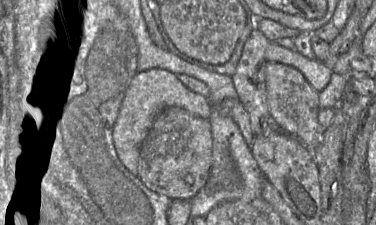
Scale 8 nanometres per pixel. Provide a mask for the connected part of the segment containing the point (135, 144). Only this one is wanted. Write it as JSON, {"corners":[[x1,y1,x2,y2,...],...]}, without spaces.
{"corners":[[163,68,137,70,128,83,112,132,119,158,136,175,142,143,156,116,167,107,180,107,203,118,210,118,213,111,207,97,190,90,173,72]]}

